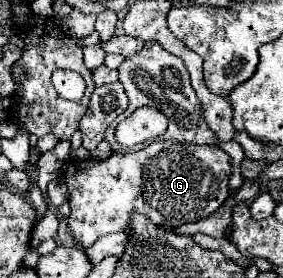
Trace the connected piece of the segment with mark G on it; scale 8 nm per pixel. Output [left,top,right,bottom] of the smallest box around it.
[61,140,232,248]

